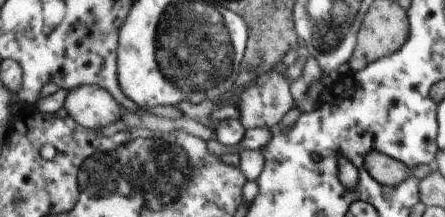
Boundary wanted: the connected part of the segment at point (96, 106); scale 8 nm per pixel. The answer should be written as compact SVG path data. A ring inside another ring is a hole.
M96 84L68 90L63 106L76 123L93 130L106 127L124 115L114 96Z

